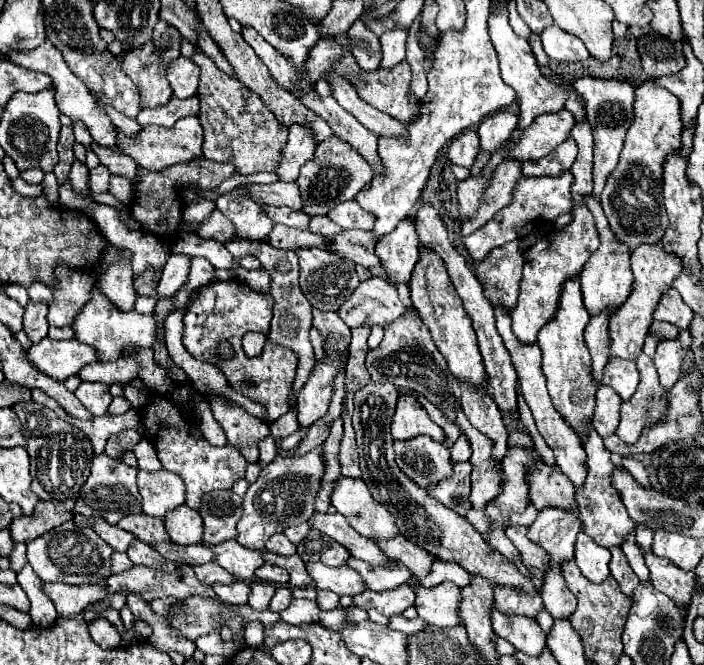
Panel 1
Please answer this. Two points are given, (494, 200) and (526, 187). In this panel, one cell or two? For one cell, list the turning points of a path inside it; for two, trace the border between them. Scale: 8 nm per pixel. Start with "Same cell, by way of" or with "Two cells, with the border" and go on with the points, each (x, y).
Two cells, with the border (462, 237), (468, 236), (475, 232), (475, 230), (482, 228), (495, 214), (506, 208), (514, 198), (517, 182), (523, 177)

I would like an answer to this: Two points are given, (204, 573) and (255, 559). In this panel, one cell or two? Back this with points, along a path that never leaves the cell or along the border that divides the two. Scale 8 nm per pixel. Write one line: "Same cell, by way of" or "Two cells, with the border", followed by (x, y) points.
Two cells, with the border (214, 561), (218, 562), (223, 568), (225, 568), (225, 570), (231, 572), (232, 575), (235, 575), (236, 580)

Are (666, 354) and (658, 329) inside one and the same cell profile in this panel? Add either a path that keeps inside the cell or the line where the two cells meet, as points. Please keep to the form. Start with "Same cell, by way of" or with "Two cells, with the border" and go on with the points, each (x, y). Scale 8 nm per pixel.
Two cells, with the border (660, 341), (664, 339), (675, 339), (679, 335), (680, 331)

